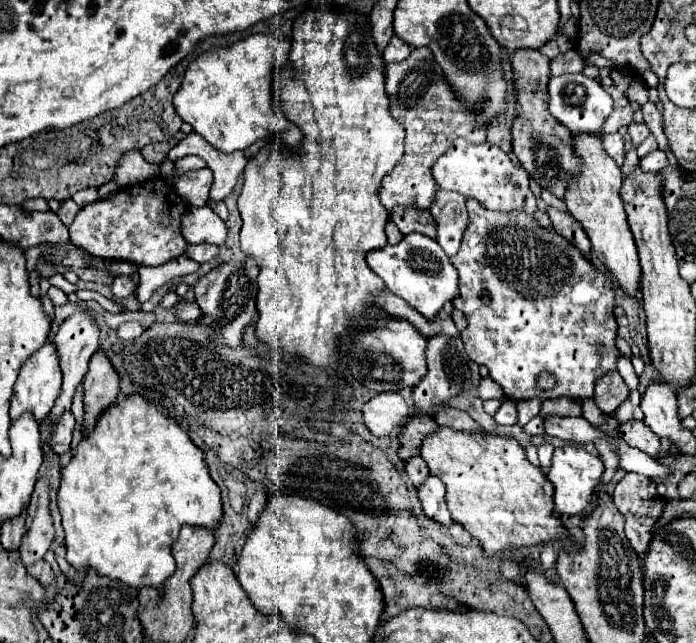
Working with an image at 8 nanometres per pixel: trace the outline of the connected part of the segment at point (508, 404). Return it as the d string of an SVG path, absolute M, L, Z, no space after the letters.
M506 399L506 402L500 406L500 410L496 412L494 420L501 425L515 425L517 423L518 412L516 412L516 401Z

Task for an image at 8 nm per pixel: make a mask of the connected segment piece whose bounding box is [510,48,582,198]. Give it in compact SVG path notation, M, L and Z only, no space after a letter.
M516 50L510 56L512 62L512 80L516 90L518 114L512 122L512 150L526 168L526 172L550 190L554 196L564 198L570 178L580 170L580 160L572 148L572 134L548 112L546 104L546 86L550 78L550 60L540 50Z

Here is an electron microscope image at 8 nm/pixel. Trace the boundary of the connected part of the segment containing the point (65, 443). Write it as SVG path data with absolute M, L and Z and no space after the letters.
M66 410L66 414L62 414L62 418L58 418L58 426L54 426L54 434L52 434L52 442L50 448L56 454L66 454L70 450L70 442L72 442L72 432L74 432L76 420L72 416L70 410Z

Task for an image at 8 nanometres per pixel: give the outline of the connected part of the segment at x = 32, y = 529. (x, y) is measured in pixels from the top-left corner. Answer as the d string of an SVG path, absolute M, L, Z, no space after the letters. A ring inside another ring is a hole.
M46 478L36 482L32 492L32 500L28 506L28 520L26 520L26 536L22 538L20 558L24 566L30 566L44 558L48 548L54 540L54 526L52 516L48 510L48 482Z

